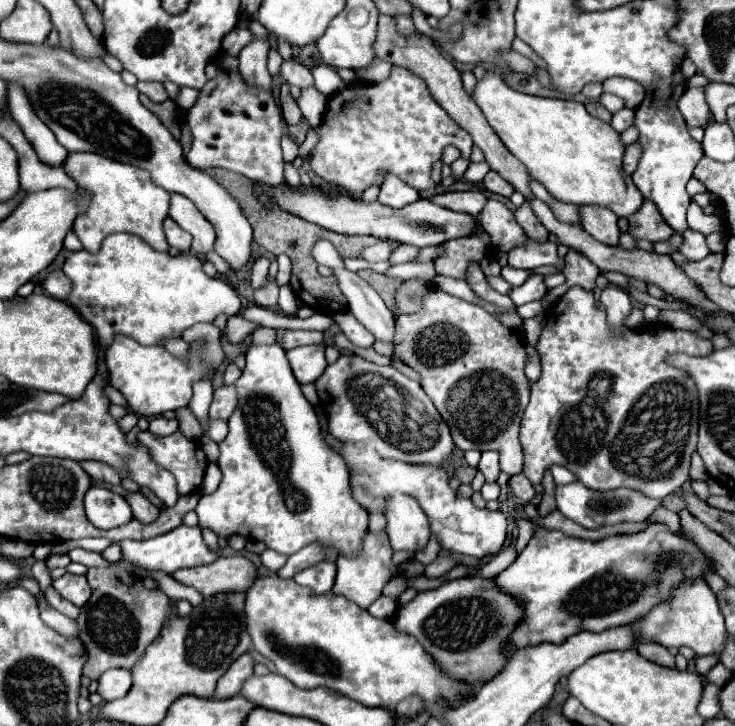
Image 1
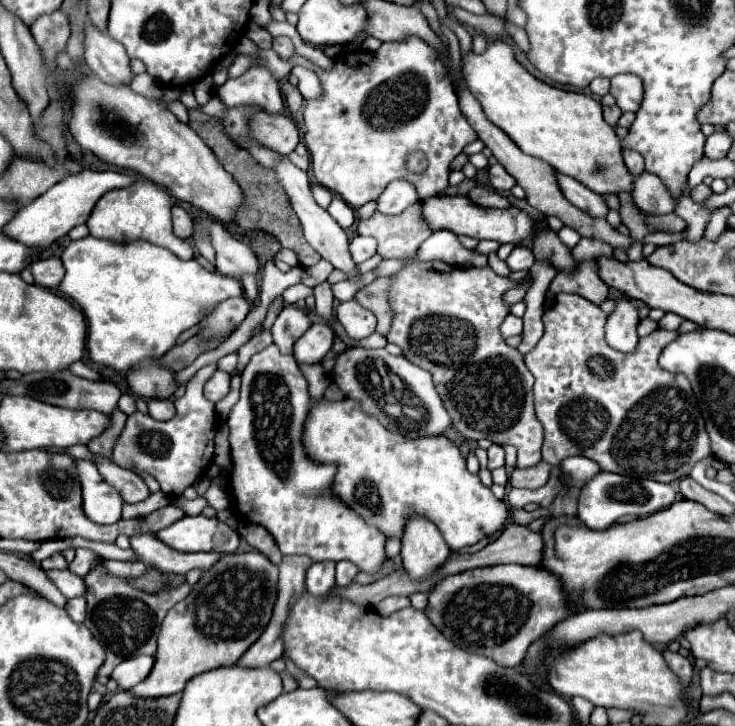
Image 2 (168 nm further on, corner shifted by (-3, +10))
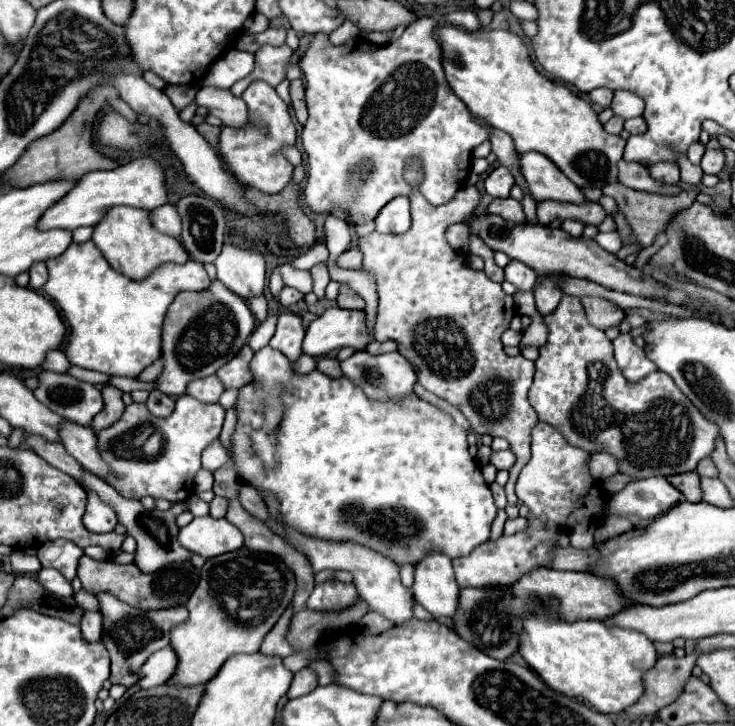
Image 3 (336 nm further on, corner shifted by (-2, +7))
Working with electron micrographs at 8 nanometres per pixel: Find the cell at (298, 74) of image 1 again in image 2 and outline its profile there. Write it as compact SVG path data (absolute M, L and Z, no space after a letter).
M279 36L279 38L273 38L273 50L281 56L281 58L289 58L295 50L293 50L293 44L287 36Z

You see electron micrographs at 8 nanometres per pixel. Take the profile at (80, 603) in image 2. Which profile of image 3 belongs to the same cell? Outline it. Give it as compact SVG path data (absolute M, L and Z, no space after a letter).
M86 611L80 619L80 631L86 641L100 641L102 633L102 621L98 611Z

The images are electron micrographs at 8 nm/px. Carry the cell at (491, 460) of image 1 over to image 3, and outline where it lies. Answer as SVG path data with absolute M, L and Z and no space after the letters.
M492 451L490 463L496 469L510 469L514 465L514 453L512 451Z

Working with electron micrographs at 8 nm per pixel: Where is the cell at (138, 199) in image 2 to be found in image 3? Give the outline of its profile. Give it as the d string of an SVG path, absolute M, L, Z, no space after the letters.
M132 207L108 209L108 213L104 215L104 221L100 221L94 227L92 241L114 269L118 269L120 273L124 273L132 279L146 277L160 263L168 263L168 261L170 263L186 263L190 259L184 245L178 239L168 237L152 227L150 211L146 211L146 209L132 209Z

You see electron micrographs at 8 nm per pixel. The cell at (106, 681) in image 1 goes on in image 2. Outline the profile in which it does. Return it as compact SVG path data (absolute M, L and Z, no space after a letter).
M137 656L121 662L113 670L113 680L117 680L121 690L131 690L139 682L143 682L149 676L149 670L153 668L153 658L155 656Z

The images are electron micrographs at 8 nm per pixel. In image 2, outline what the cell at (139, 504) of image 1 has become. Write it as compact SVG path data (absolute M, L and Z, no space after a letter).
M93 454L93 458L95 458L95 466L97 466L99 474L103 476L103 480L109 482L121 494L121 498L125 502L137 504L149 496L149 488L141 476L137 476L131 470L119 468L115 462L111 462L107 458L99 458L97 454Z

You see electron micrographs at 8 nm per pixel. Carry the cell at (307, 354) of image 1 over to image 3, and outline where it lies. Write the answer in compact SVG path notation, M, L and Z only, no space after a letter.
M332 307L308 325L302 351L310 357L324 357L334 349L354 347L360 351L366 345L368 333L364 325L364 311Z

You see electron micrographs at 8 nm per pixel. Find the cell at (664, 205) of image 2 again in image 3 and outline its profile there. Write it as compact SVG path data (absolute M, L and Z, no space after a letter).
M658 163L658 165L650 165L648 167L650 177L656 181L662 181L666 185L676 185L680 183L680 169L674 163Z

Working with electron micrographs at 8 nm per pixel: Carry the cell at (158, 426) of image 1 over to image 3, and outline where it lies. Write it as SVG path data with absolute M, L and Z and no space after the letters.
M154 391L154 393L150 393L146 407L156 417L168 417L174 411L174 397L160 393L160 391Z

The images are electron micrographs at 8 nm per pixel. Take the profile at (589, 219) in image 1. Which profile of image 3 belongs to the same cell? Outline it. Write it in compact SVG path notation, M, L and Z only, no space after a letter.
M524 153L520 155L520 165L536 201L552 199L574 205L586 203L582 189L576 187L548 157L540 153Z

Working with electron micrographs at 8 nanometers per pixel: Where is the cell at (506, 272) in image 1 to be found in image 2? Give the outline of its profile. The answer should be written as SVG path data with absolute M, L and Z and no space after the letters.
M493 252L487 254L487 260L489 260L489 266L495 270L495 274L499 274L499 276L509 276L509 268L507 268L507 264L505 264L503 260L499 260Z

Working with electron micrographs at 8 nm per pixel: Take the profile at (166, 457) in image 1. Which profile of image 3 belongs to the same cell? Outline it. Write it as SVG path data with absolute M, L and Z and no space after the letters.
M190 395L178 397L174 413L166 419L154 417L146 405L128 405L116 425L98 433L98 451L112 471L108 483L132 499L142 499L144 495L164 497L172 503L190 499L194 493L194 477L202 467L200 453L218 439L222 421L222 405L206 405Z

